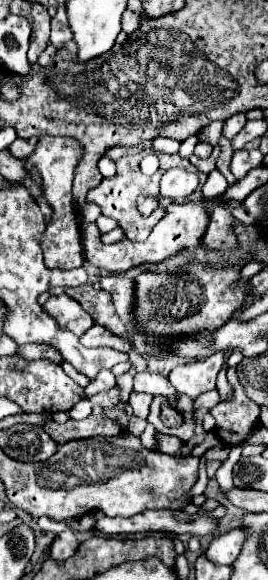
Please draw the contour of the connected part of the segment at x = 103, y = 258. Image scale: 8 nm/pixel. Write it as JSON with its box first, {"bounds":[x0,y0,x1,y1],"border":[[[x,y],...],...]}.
{"bounds":[83,200,217,272],"border":[[[201,200],[201,202],[187,202],[187,204],[169,204],[165,216],[157,222],[157,226],[151,230],[149,238],[145,242],[131,242],[127,238],[115,242],[115,244],[103,244],[99,240],[101,232],[97,230],[97,224],[89,224],[83,232],[83,248],[85,258],[107,272],[125,272],[133,266],[139,266],[143,262],[159,262],[169,256],[173,256],[181,248],[197,248],[201,236],[207,230],[209,224],[209,208],[217,204],[215,200]]]}

